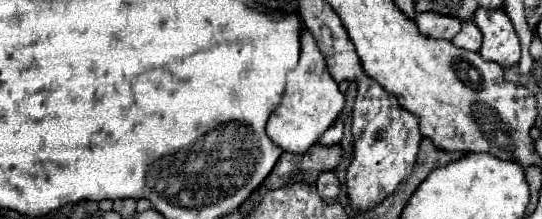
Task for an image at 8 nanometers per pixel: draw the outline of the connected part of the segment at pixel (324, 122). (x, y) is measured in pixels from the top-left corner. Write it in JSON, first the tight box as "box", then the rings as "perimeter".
{"box":[267,30,345,154],"perimeter":[[[305,30],[301,38],[301,60],[297,68],[289,74],[283,100],[273,110],[267,122],[267,136],[285,152],[305,154],[309,152],[311,146],[319,142],[321,134],[335,122],[343,106],[345,106],[345,94],[339,90],[337,82],[329,76],[327,64],[315,46],[315,40]]]}

